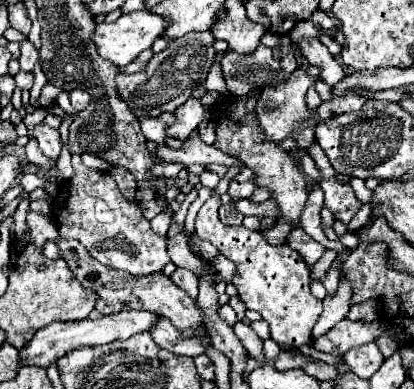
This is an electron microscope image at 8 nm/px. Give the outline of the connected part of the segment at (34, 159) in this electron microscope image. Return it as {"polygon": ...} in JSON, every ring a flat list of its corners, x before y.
{"polygon":[[30,138,25,146,25,152,27,156,28,163,33,163,45,171,44,180,47,178,47,173,49,169,56,165,56,160,50,159,42,154,38,148,37,141]]}

